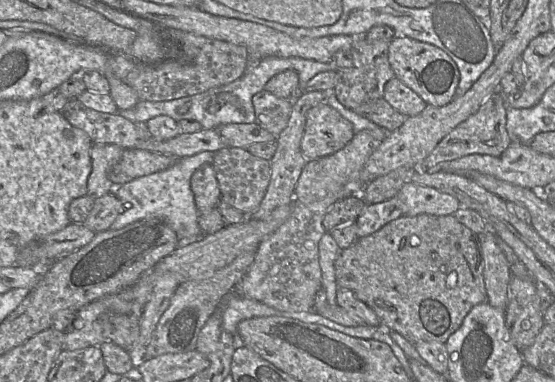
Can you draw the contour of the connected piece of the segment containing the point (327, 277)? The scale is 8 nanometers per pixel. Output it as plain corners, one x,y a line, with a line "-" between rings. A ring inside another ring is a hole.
325,232
319,242
319,265
321,268
322,287
325,289
327,302
335,305
338,285
335,278
335,261
340,249
330,233

